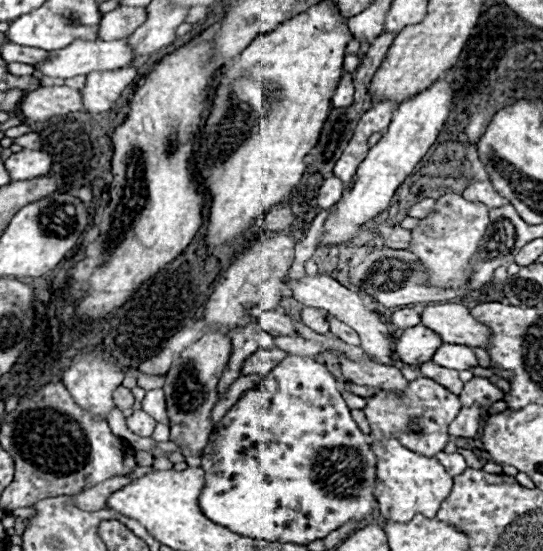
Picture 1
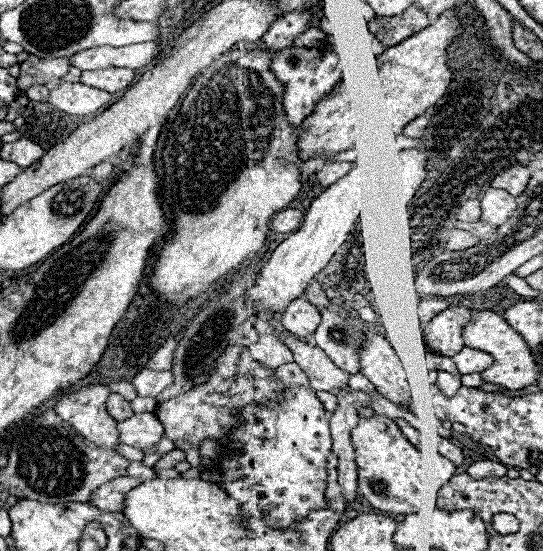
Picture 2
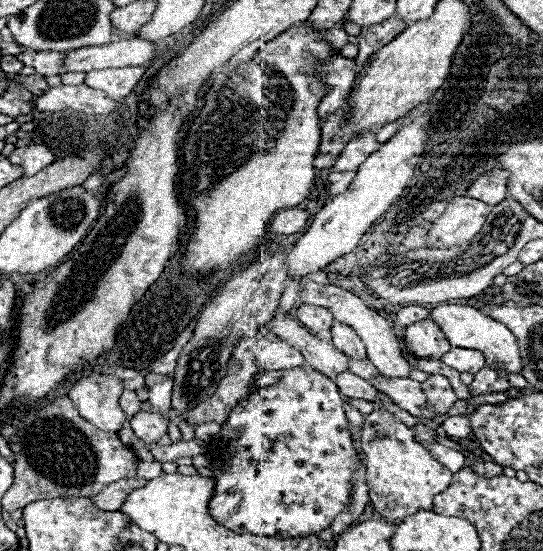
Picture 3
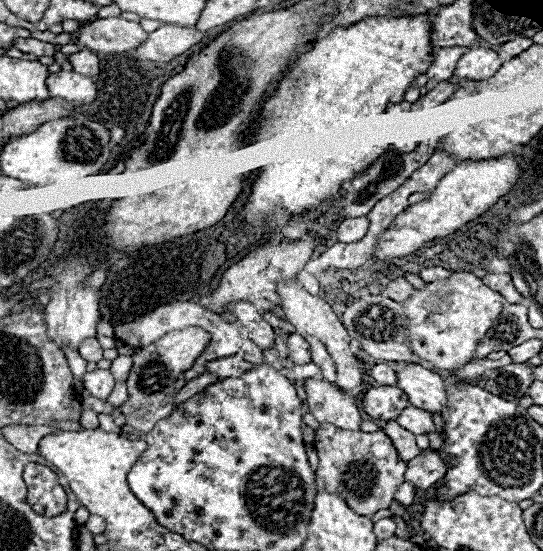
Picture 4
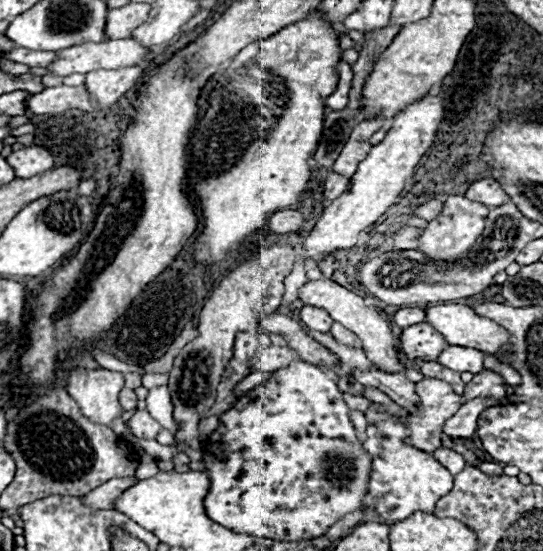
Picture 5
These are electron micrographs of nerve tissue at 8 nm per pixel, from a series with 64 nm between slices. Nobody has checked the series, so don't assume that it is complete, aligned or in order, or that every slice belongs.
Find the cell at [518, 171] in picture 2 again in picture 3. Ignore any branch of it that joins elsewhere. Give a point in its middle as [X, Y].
[493, 191]

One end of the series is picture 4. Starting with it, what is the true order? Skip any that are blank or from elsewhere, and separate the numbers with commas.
4, 1, 5, 3, 2

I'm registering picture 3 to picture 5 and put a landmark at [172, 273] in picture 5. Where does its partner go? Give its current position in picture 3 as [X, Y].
[172, 273]

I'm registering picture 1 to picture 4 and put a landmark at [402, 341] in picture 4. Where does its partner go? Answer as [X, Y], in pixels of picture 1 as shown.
[409, 282]

